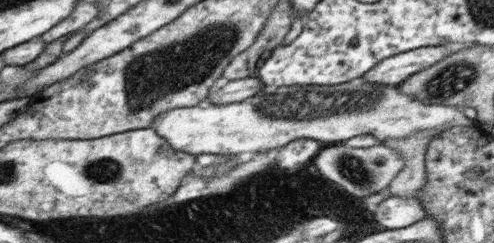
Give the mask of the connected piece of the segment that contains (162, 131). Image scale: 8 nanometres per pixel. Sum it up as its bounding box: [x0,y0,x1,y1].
[150,77,473,155]

